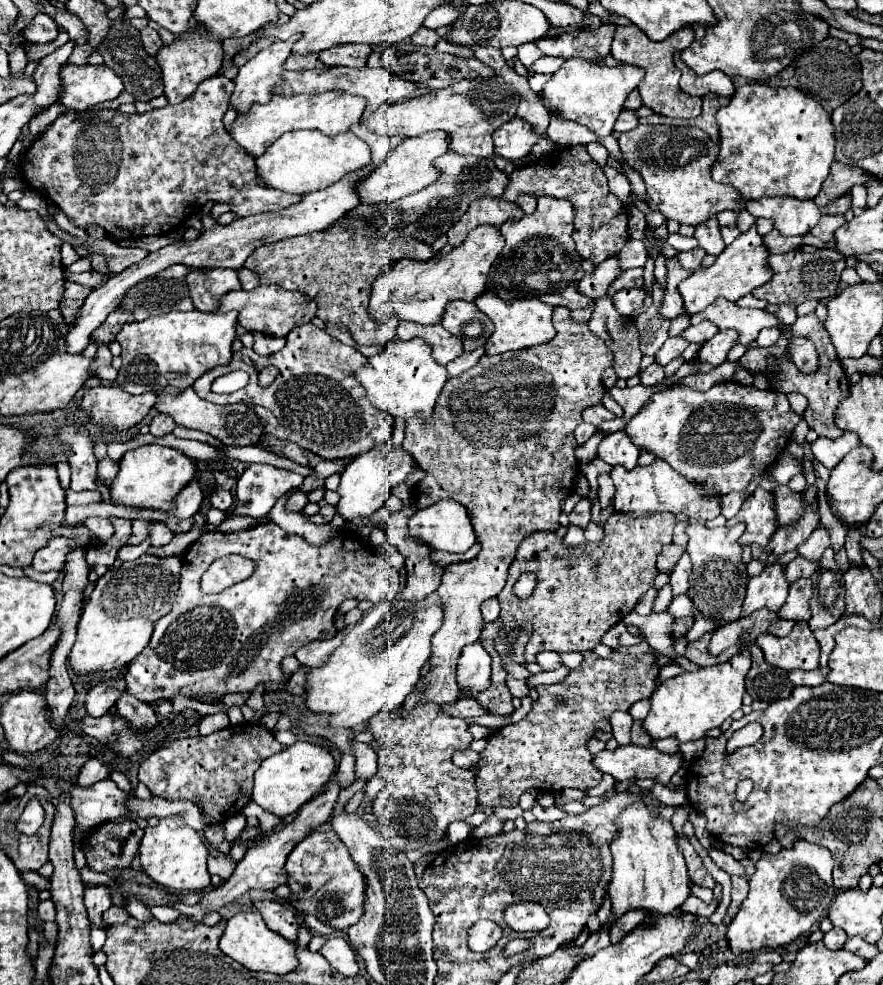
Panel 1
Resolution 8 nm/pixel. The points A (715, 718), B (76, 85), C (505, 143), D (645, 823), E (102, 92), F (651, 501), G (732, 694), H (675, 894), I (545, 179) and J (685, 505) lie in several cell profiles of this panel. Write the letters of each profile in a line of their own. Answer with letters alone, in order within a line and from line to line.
A G
B E
C
D H
F J
I

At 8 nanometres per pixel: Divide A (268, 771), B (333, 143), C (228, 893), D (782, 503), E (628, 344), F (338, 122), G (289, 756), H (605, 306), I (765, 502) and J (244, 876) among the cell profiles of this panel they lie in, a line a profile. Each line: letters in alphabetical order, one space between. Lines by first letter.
A G
B
C J
D
E H
F
I

